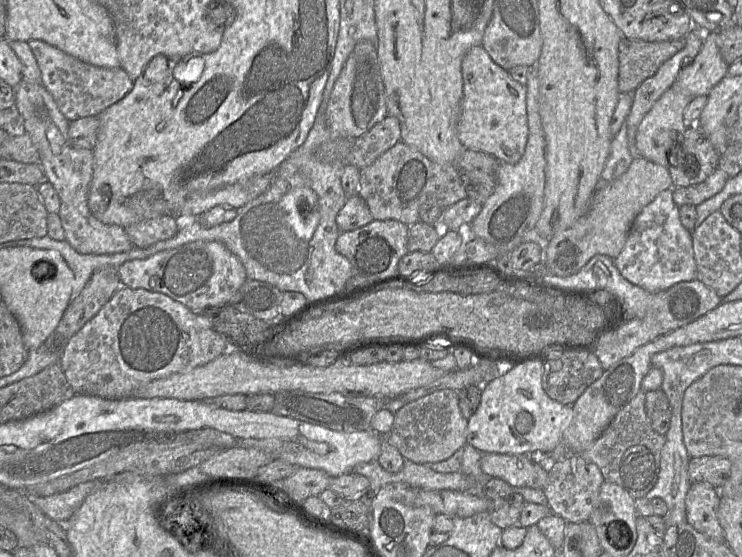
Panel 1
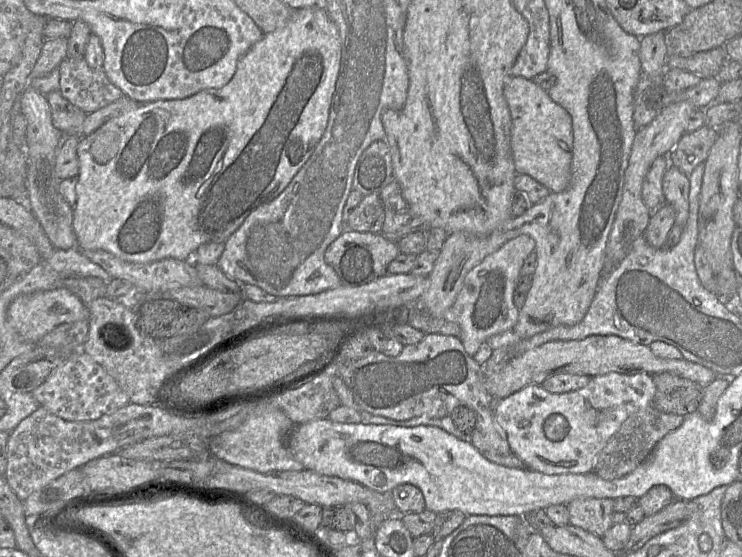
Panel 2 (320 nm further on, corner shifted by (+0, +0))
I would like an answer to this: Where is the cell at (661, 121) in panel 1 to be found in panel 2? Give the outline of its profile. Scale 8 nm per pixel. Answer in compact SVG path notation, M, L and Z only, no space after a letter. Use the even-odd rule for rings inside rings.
M670 165L663 176L662 189L666 203L675 210L675 224L684 227L689 217L690 180L688 176Z

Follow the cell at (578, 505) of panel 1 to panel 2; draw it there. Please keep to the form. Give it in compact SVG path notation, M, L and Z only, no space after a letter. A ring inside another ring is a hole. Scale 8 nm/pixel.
M577 498L567 505L569 524L602 537L613 525L613 500L609 498Z

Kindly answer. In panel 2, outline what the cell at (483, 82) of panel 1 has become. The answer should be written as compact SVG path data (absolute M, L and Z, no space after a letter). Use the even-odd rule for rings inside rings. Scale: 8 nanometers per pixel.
M511 75L505 82L503 94L511 115L510 147L516 173L531 176L552 193L566 190L570 183L573 149L573 129L570 114L555 103L539 85L521 76Z

